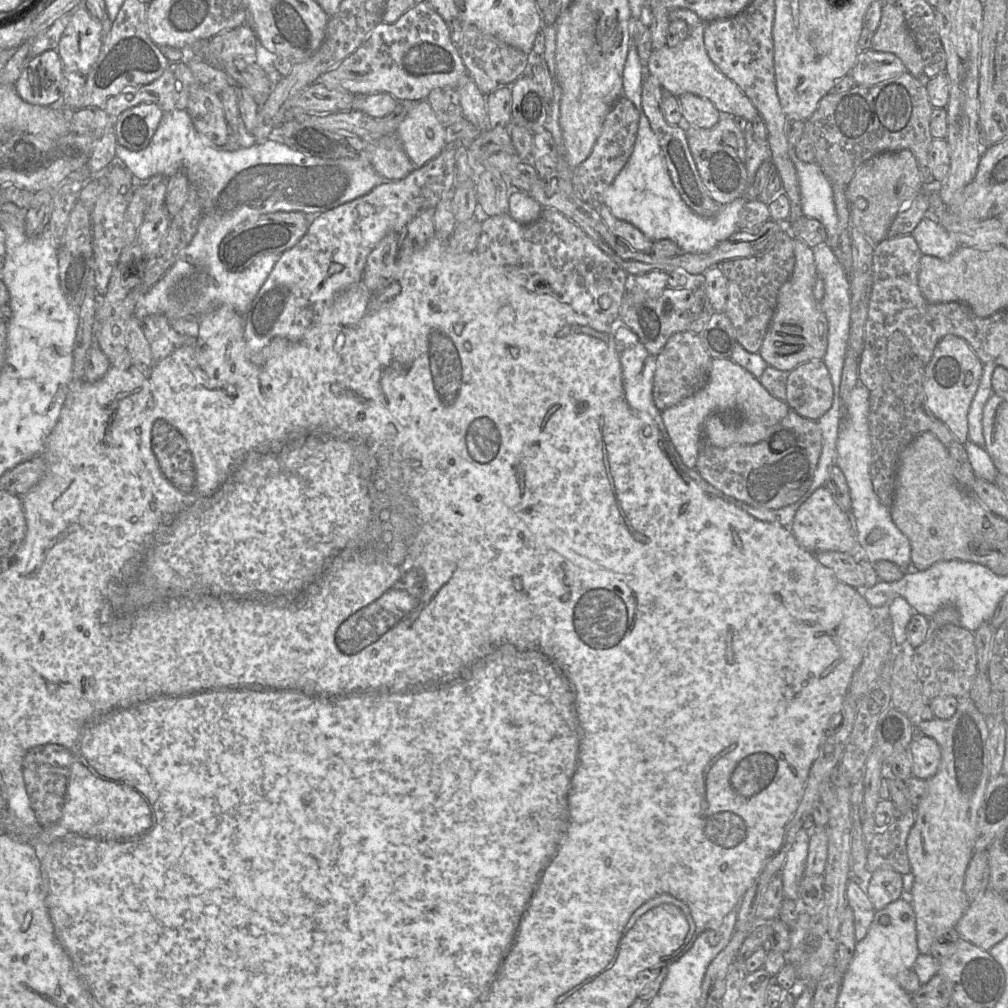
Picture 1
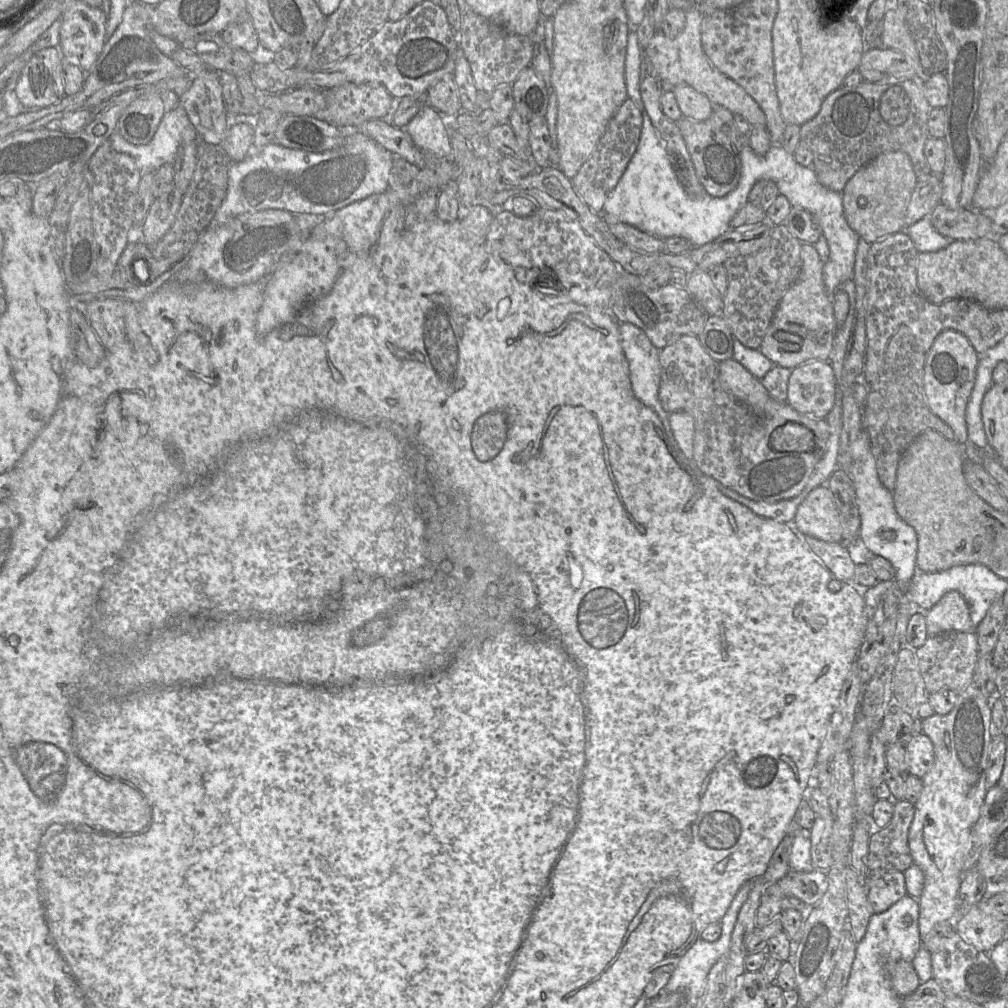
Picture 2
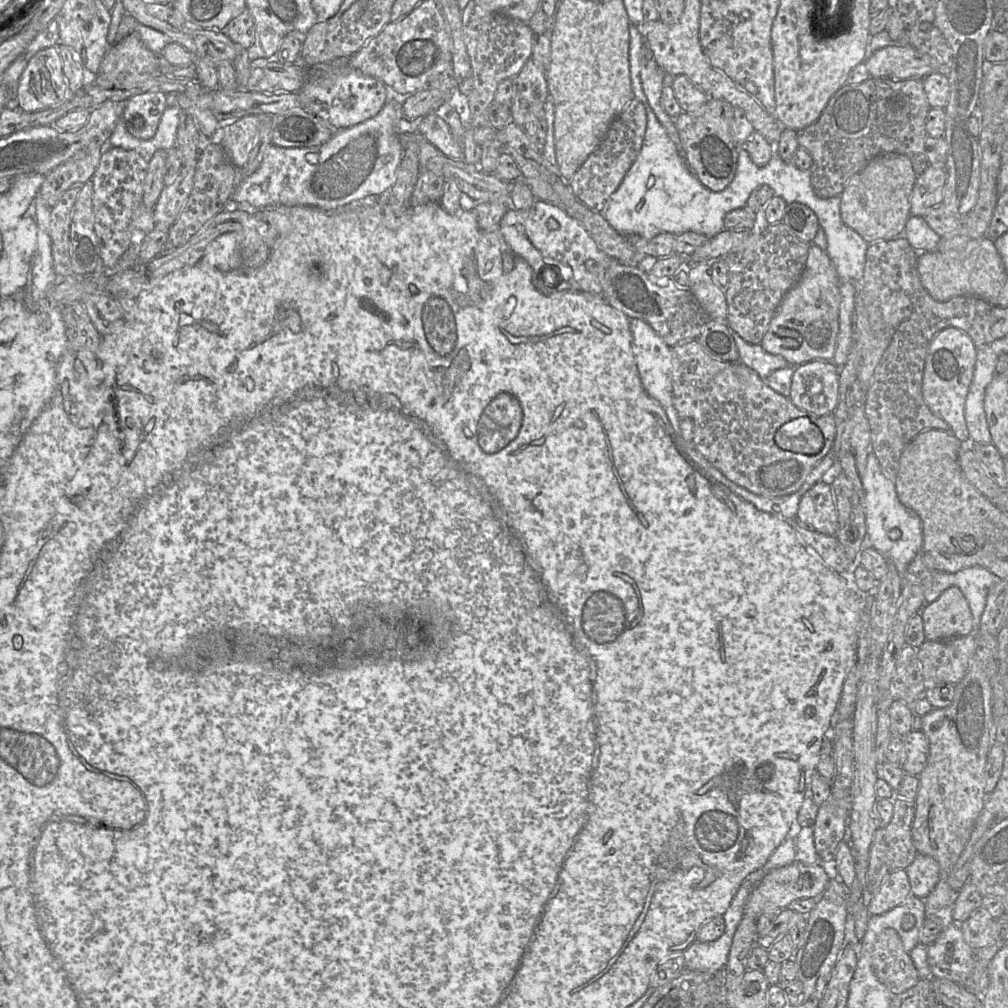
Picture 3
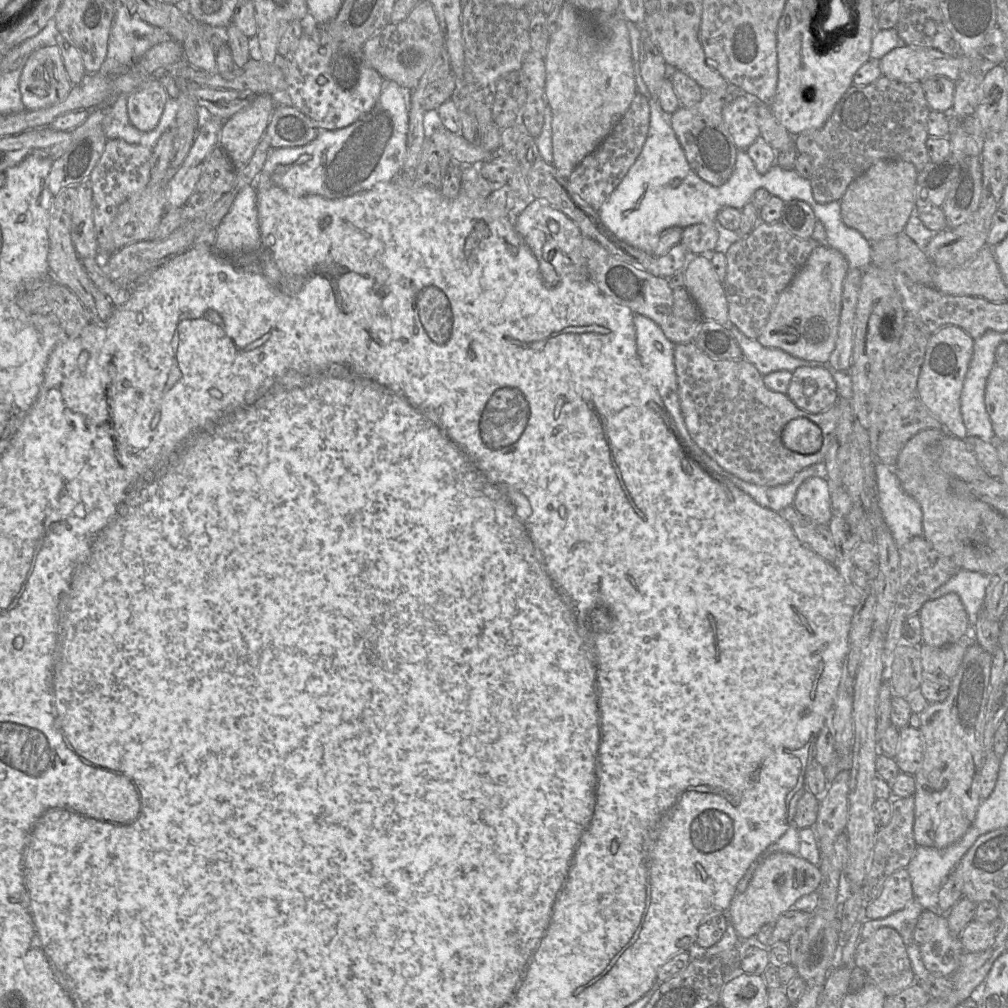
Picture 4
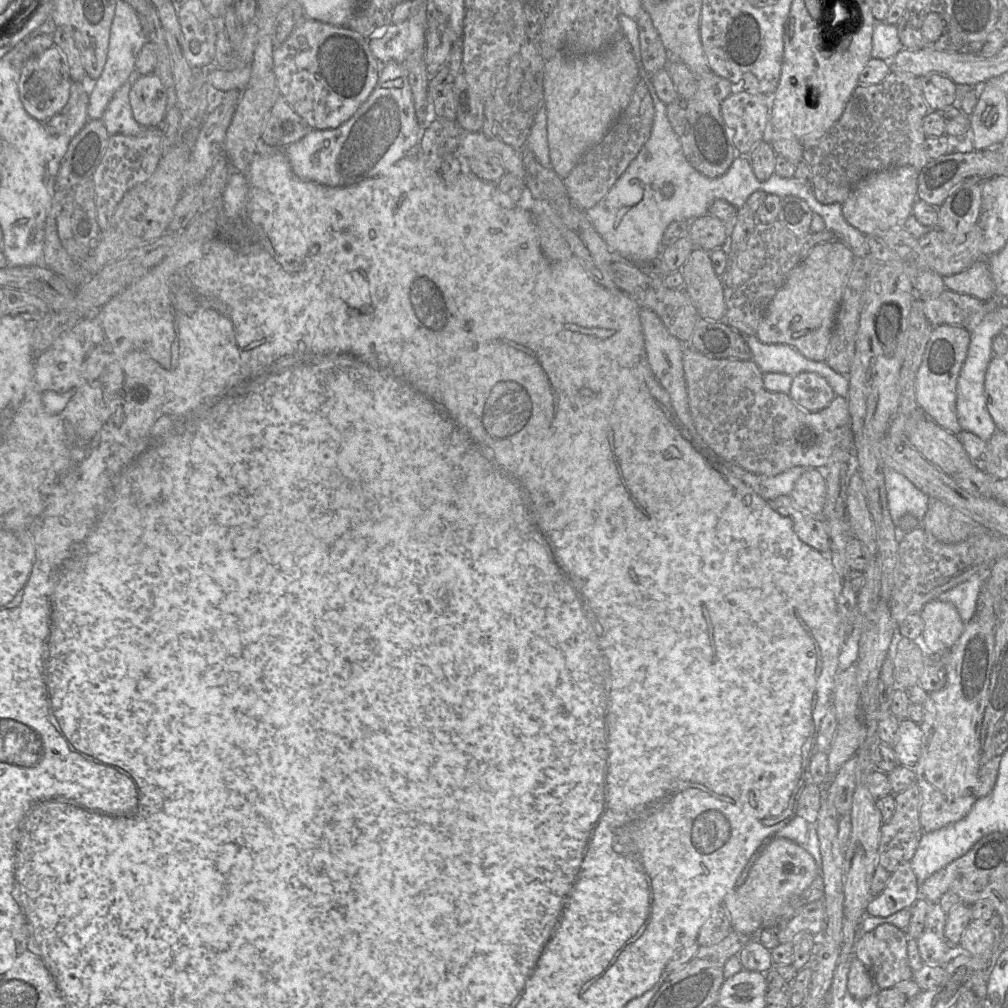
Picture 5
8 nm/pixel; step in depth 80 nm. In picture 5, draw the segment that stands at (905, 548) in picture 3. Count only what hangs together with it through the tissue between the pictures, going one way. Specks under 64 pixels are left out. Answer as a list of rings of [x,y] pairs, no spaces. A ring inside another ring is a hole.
[[[884,467],[884,477],[888,508],[895,526],[899,527],[901,518],[906,514],[916,517],[921,525],[928,510],[929,496],[890,467]]]

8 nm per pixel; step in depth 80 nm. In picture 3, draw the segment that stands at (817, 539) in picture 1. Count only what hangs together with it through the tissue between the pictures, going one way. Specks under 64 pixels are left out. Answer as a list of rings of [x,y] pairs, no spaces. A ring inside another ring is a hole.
[[[817,482],[801,498],[796,520],[816,532],[835,536],[838,530],[838,513],[831,486]]]

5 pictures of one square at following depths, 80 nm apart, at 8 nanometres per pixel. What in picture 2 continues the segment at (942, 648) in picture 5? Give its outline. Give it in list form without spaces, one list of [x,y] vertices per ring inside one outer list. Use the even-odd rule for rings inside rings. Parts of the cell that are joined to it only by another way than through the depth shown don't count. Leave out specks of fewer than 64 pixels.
[[[955,590],[947,592],[925,613],[925,617],[929,636],[973,631],[969,607],[963,596]]]

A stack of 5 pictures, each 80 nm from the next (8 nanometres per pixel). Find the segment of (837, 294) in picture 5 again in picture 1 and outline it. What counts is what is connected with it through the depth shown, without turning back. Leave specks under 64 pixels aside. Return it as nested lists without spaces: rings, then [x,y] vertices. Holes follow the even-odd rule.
[[[794,239],[795,266],[791,277],[781,287],[776,308],[763,339],[759,354],[776,369],[790,372],[812,360],[822,360],[828,345],[828,321],[813,295],[818,279],[813,249]]]

